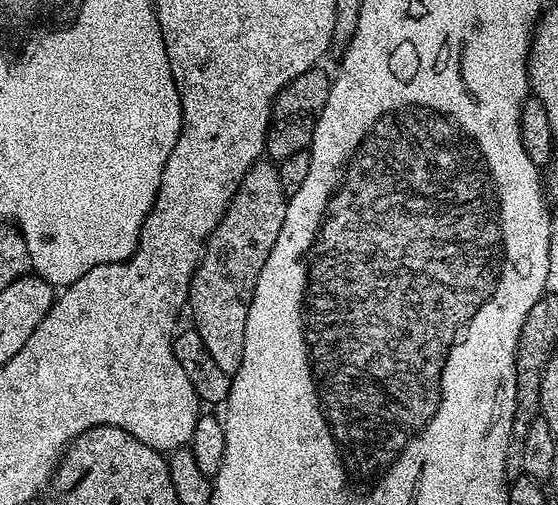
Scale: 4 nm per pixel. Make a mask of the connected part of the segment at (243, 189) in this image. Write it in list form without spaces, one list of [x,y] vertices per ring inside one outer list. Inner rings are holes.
[[[260,159],[241,179],[237,191],[231,196],[223,217],[215,224],[215,229],[207,236],[203,247],[203,256],[191,277],[191,286],[187,292],[189,309],[195,332],[201,335],[201,343],[213,355],[213,360],[221,371],[235,374],[241,367],[241,359],[245,351],[245,323],[249,319],[249,307],[253,303],[251,285],[257,287],[257,275],[261,275],[261,267],[265,267],[265,259],[269,259],[269,251],[273,251],[273,243],[277,243],[277,235],[281,235],[281,227],[285,223],[285,211],[289,195],[281,191],[281,179],[276,175],[277,169],[270,160]]]

